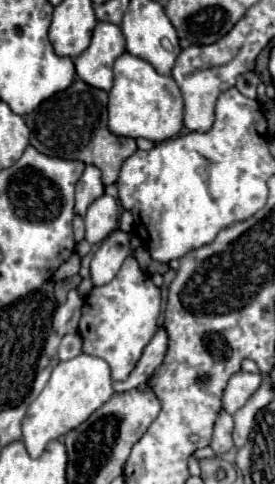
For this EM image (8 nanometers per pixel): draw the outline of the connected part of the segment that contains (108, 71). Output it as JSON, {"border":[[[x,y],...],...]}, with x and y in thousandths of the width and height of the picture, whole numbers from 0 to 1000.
{"border":[[[349,48],[327,97],[269,126],[284,159],[371,188],[407,180],[407,134],[451,110],[451,72],[415,48]]]}

